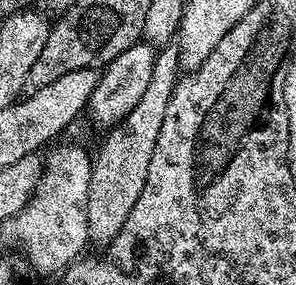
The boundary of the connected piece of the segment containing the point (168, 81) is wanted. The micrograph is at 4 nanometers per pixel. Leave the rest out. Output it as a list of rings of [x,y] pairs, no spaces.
[[[173,40],[157,51],[149,85],[140,101],[122,122],[105,133],[106,138],[93,159],[90,190],[87,191],[87,232],[93,245],[106,246],[116,237],[138,202],[149,174],[158,133],[165,122],[166,109],[181,72],[180,44]]]

